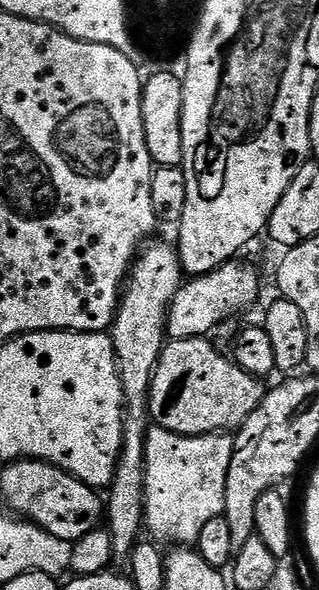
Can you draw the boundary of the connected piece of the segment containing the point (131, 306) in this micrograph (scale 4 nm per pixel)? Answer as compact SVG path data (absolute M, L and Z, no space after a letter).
M151 245L137 256L126 278L116 310L116 320L112 322L110 330L116 366L120 369L120 382L124 388L124 442L120 448L116 473L106 489L106 528L112 537L112 556L117 562L127 562L131 558L133 549L141 540L140 529L142 533L146 525L144 448L150 428L148 392L152 373L166 344L168 308L186 277L180 267L179 252L173 246L171 249L168 245Z

